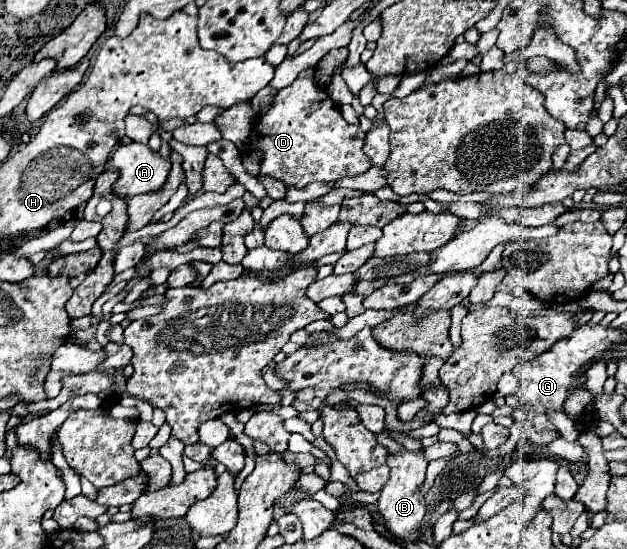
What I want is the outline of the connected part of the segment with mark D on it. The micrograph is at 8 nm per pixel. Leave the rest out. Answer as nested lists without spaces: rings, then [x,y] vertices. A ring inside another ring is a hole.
[[[303,73],[291,85],[279,89],[269,111],[257,119],[251,147],[263,153],[261,175],[271,175],[285,185],[305,187],[313,181],[335,181],[365,173],[371,161],[363,153],[363,137],[361,127],[345,123],[337,103],[313,81],[313,75]]]

